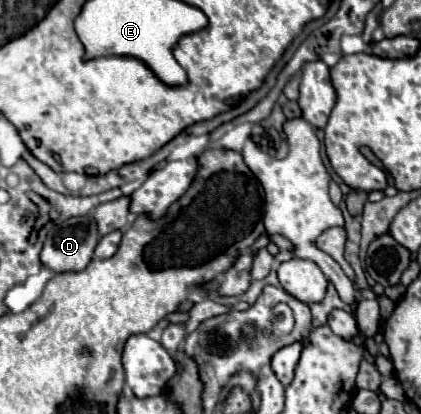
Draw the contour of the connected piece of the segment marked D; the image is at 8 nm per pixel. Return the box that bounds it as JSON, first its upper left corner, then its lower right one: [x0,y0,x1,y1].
[41,217,101,273]

